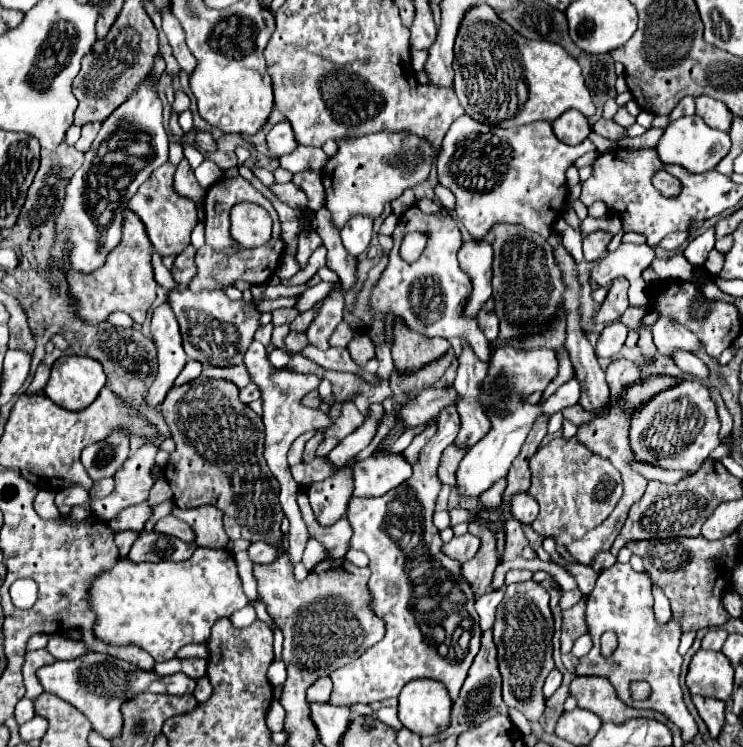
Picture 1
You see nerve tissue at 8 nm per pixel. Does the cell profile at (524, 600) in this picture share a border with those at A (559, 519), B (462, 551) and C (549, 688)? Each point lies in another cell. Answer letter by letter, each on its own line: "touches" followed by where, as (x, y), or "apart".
A: apart
B: apart
C: touches (544, 683)

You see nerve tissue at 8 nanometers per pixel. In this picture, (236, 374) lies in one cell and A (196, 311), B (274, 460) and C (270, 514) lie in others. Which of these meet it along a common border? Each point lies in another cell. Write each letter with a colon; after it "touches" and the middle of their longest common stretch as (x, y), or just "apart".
A: touches (222, 366)
B: touches (247, 372)
C: touches (221, 379)

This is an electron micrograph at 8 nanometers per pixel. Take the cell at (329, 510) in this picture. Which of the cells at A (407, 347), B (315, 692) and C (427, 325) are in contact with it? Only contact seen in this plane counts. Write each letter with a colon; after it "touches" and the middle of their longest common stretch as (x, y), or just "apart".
A: apart
B: apart
C: apart

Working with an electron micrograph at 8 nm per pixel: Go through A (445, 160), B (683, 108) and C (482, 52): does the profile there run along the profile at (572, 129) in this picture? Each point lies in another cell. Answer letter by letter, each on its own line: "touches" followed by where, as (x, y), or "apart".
A: touches (562, 141)
B: apart
C: touches (570, 109)

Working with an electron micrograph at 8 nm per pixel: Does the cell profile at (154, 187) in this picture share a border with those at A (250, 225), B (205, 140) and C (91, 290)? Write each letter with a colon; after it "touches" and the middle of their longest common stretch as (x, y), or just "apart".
A: apart
B: apart
C: touches (143, 227)

